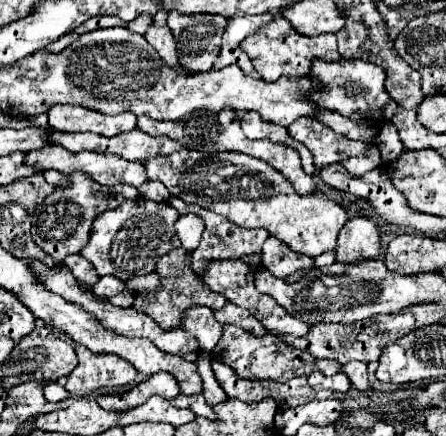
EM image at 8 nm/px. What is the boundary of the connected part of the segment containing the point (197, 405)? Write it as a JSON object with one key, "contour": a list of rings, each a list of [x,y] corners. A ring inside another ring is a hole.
{"contour":[[[180,394],[172,400],[172,404],[176,408],[188,408],[192,410],[196,416],[204,416],[204,418],[210,418],[210,420],[216,420],[216,414],[212,410],[212,406],[206,404],[204,396],[202,394],[196,394],[196,396],[186,396],[186,394]]]}

